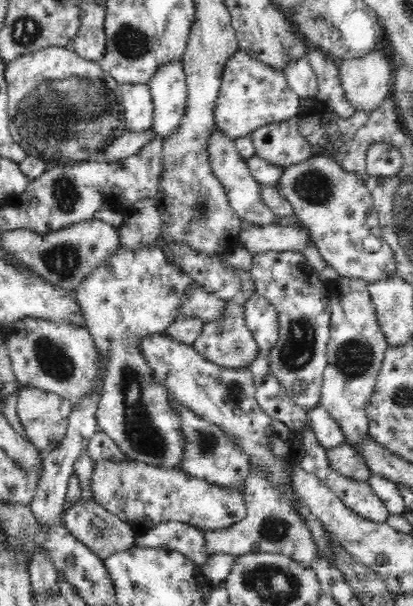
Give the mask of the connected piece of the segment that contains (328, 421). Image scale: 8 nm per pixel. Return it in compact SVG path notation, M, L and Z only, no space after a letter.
M318 404L314 409L309 409L307 414L310 426L322 447L335 448L347 443L342 428L338 426L334 417L328 413L325 407Z

